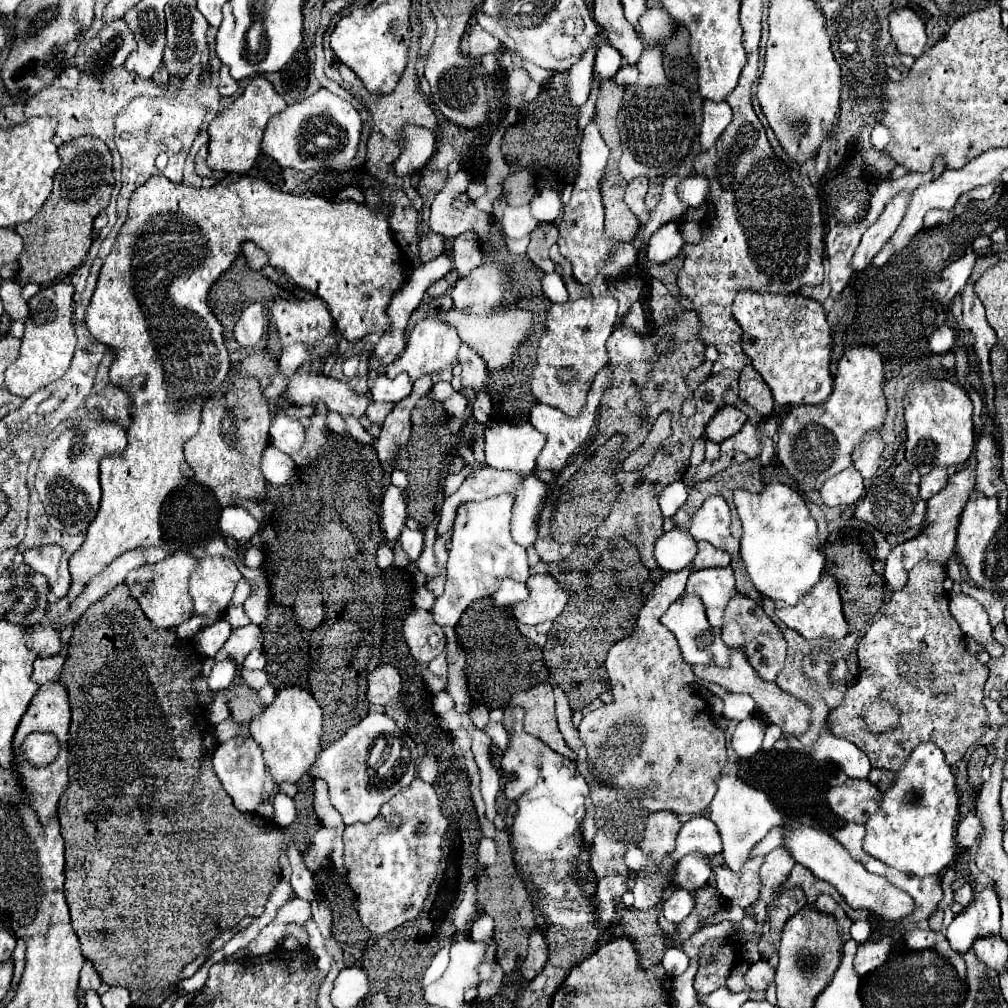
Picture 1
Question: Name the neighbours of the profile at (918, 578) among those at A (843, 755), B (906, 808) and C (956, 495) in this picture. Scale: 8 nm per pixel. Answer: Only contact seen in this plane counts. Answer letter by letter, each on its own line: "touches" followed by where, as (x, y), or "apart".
A: touches (853, 744)
B: touches (931, 742)
C: touches (913, 567)

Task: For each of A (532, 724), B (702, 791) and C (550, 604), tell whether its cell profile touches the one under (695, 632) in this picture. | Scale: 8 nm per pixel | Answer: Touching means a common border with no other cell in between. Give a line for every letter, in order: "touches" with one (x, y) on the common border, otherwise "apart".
A: apart
B: touches (672, 632)
C: apart

